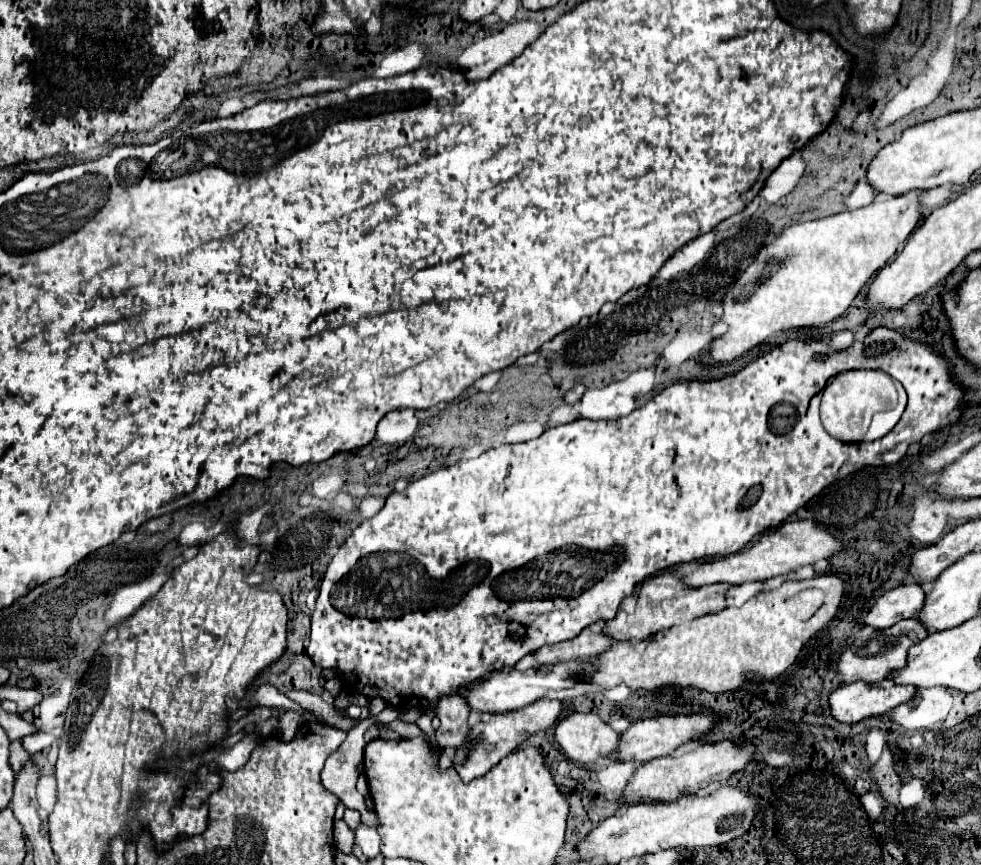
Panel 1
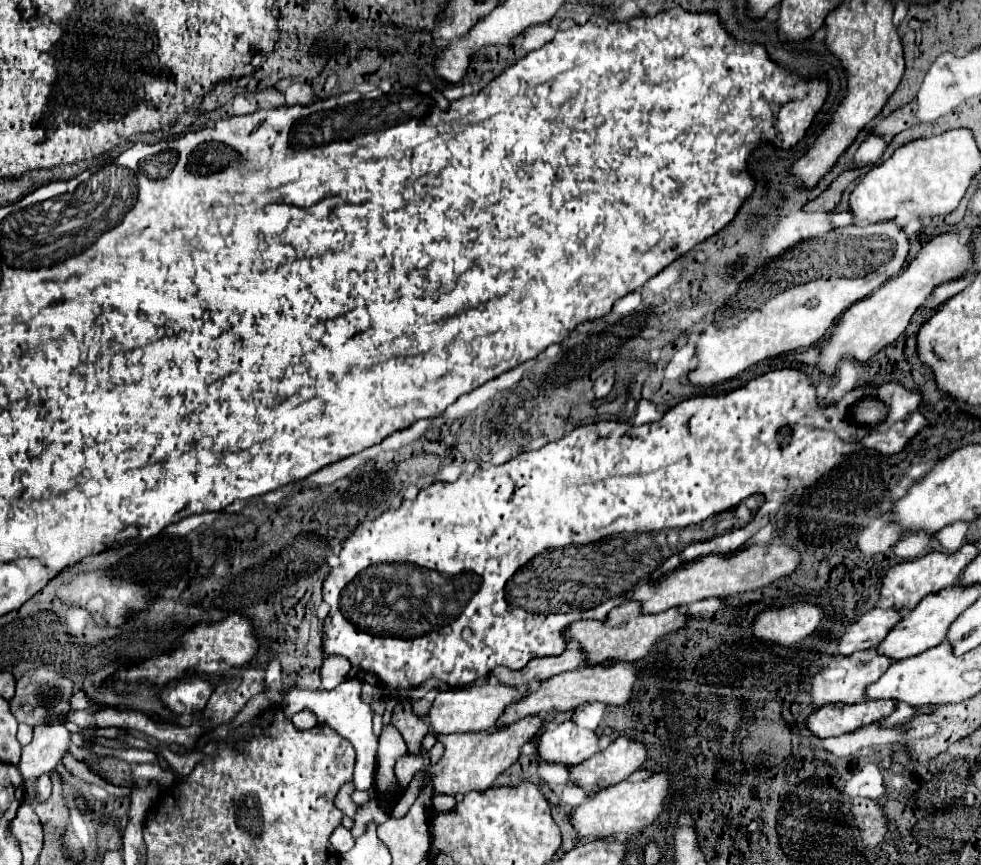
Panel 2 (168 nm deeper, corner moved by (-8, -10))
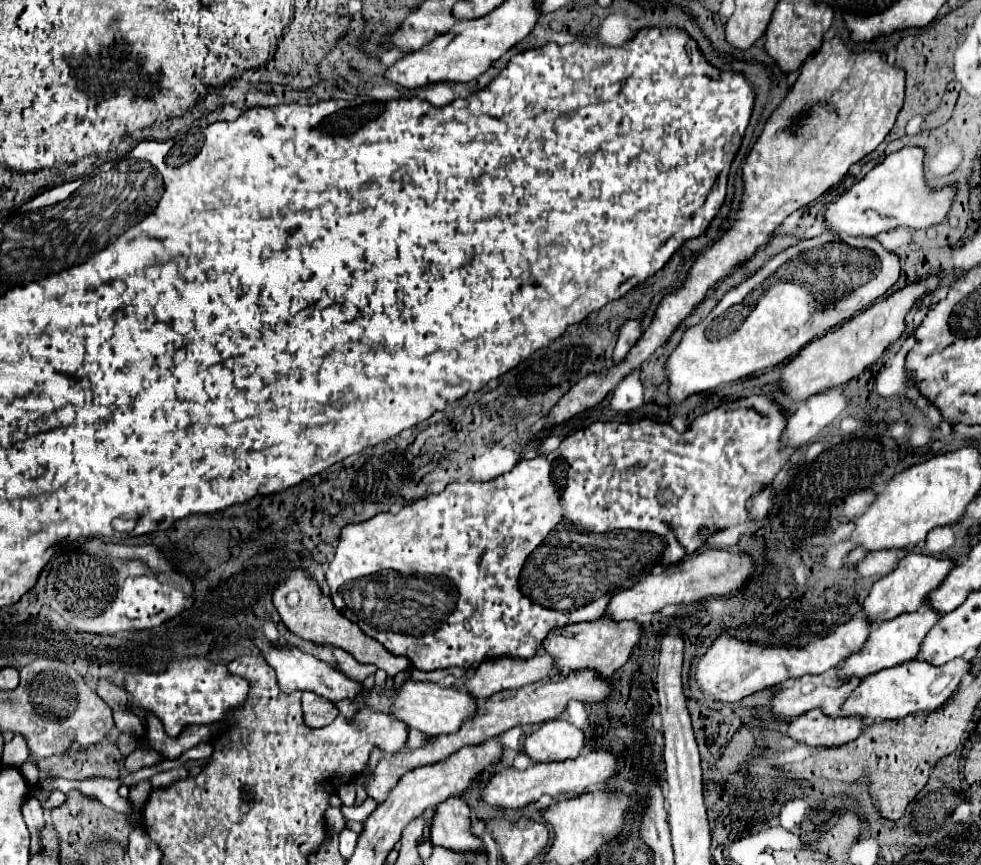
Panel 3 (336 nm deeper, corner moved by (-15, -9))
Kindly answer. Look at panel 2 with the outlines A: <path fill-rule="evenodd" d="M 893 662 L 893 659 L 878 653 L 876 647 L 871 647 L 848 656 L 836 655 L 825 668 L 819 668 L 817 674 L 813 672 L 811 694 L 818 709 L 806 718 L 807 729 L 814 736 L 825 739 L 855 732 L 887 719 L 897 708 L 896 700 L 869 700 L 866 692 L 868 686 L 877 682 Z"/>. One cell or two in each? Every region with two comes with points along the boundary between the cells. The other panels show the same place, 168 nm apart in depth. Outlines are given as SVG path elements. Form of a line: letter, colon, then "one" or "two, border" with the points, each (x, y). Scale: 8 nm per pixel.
A: two, border (866, 699), (859, 703), (835, 702), (825, 703), (818, 707)

